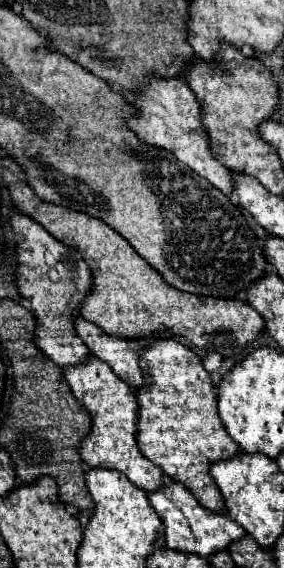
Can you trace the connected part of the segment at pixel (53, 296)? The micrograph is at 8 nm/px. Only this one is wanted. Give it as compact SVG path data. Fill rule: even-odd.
M16 214L16 244L20 294L32 302L32 312L38 318L36 344L60 368L86 362L90 358L90 350L78 338L72 320L80 316L80 304L92 290L90 266L78 250L58 242L38 222L22 214Z

